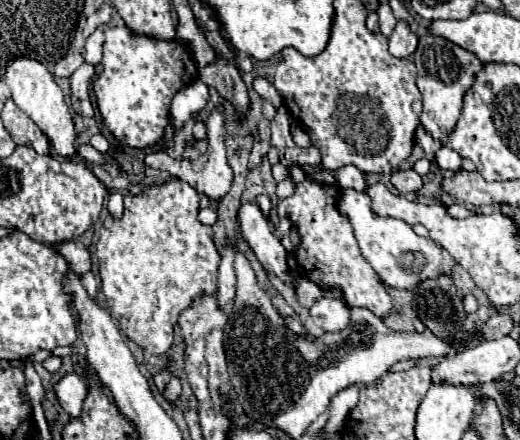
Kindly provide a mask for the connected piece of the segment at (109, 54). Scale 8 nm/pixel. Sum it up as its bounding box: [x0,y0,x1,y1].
[94,27,198,147]

